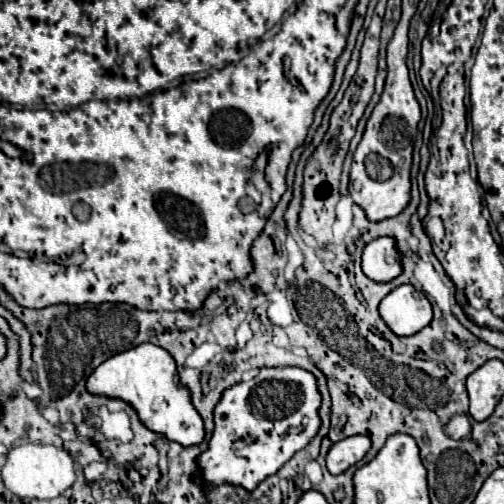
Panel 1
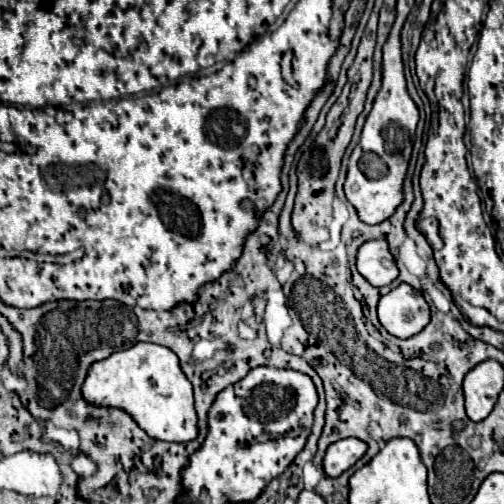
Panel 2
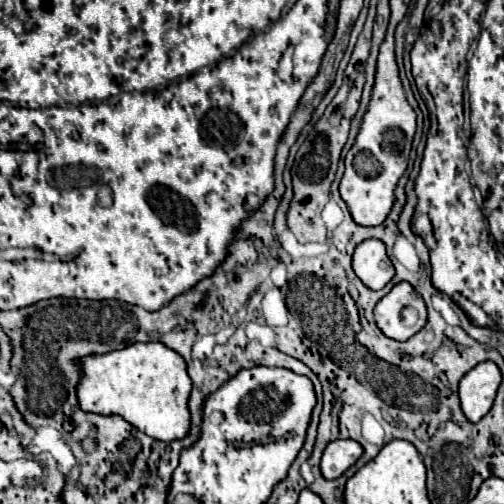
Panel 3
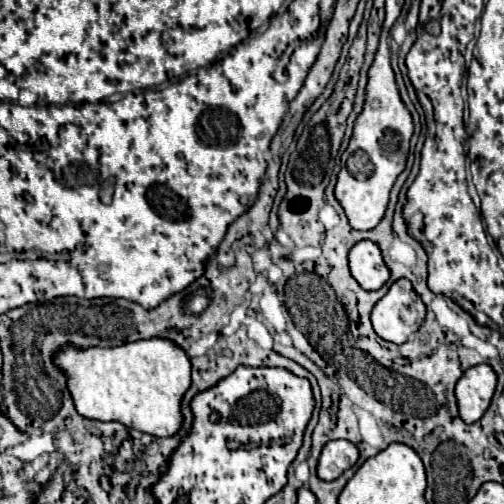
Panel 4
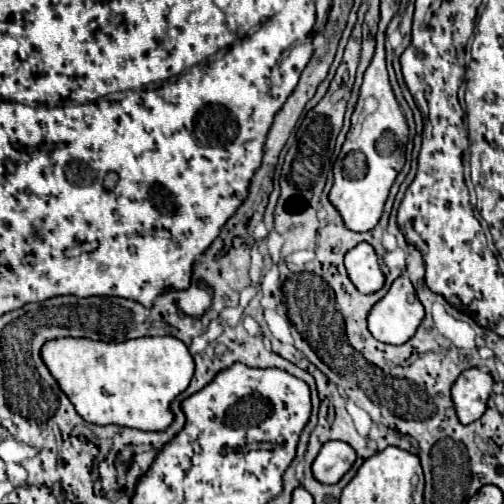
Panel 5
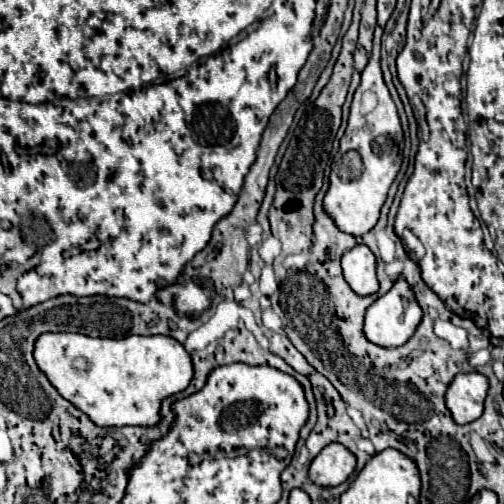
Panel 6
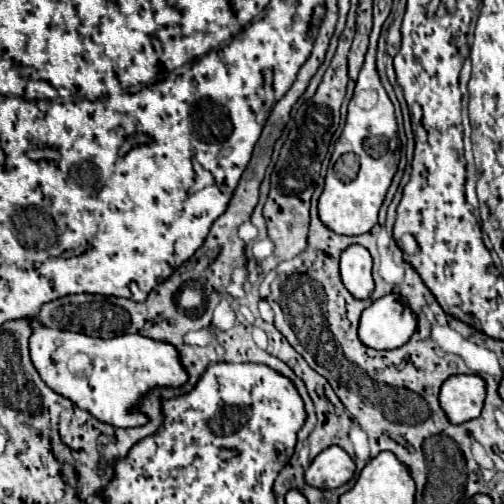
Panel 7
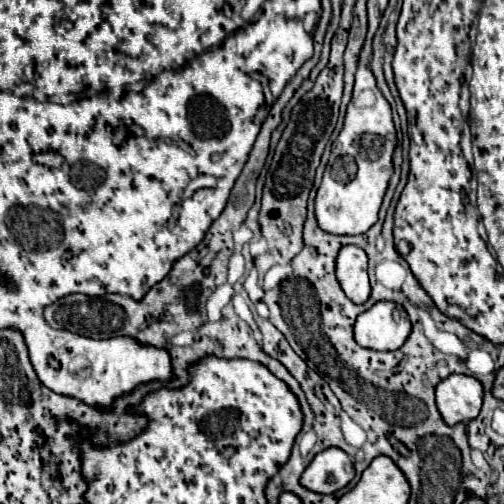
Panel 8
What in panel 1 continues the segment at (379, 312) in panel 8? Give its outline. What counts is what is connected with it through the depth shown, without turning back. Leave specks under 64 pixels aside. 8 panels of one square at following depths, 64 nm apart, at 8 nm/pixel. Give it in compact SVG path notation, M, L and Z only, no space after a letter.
M402 284L380 302L380 316L396 336L412 336L430 324L432 306L424 292Z

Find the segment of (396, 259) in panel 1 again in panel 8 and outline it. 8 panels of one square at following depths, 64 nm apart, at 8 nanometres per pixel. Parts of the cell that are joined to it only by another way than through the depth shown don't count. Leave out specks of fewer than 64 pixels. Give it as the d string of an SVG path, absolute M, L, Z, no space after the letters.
M344 246L336 256L336 278L344 294L354 304L364 304L370 296L368 258L358 246Z

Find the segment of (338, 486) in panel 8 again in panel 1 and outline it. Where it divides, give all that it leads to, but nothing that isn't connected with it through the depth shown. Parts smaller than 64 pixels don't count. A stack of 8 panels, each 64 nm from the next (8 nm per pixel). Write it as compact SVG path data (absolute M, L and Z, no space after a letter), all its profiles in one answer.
M350 436L336 442L326 456L326 468L330 474L340 474L354 466L370 450L370 440L366 436Z

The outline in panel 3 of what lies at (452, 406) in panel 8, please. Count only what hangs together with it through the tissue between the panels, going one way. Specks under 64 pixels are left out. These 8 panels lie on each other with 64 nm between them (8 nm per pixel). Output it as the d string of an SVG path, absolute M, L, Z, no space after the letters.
M480 362L468 374L464 374L458 386L458 394L462 412L470 422L478 422L488 414L500 380L502 376L494 362Z

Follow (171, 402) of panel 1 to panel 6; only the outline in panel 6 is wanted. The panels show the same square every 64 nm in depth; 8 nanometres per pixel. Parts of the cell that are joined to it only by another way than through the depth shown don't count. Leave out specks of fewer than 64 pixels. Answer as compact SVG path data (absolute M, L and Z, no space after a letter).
M60 332L44 333L34 342L34 360L38 368L46 374L50 384L80 408L98 426L154 426L160 422L160 402L162 398L182 392L192 380L190 354L182 344L169 336L130 335L122 339L90 338L84 334Z

